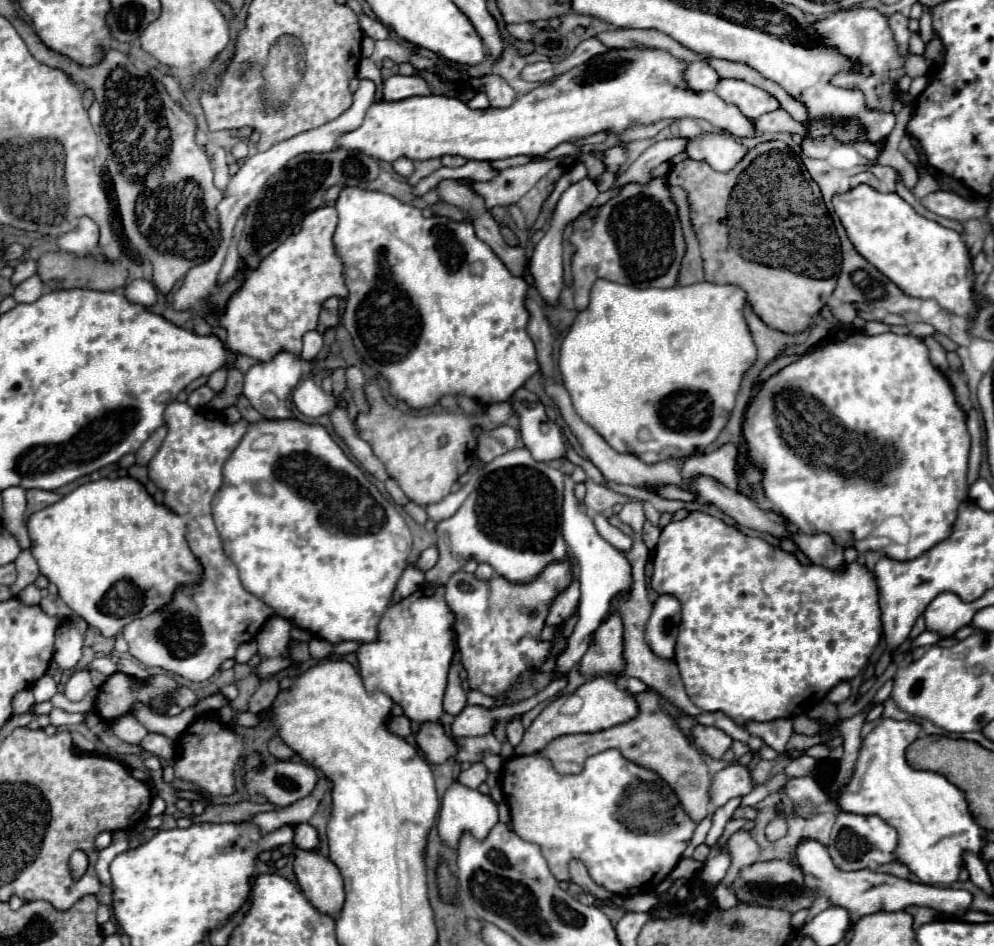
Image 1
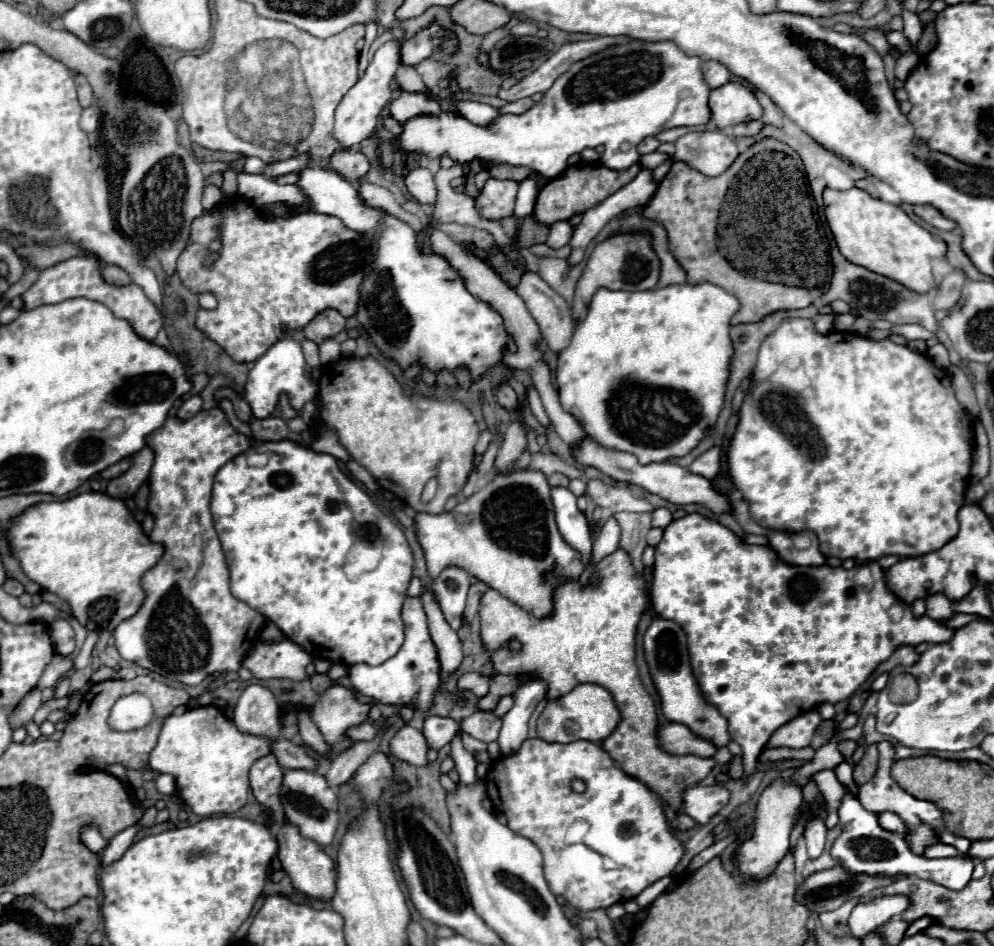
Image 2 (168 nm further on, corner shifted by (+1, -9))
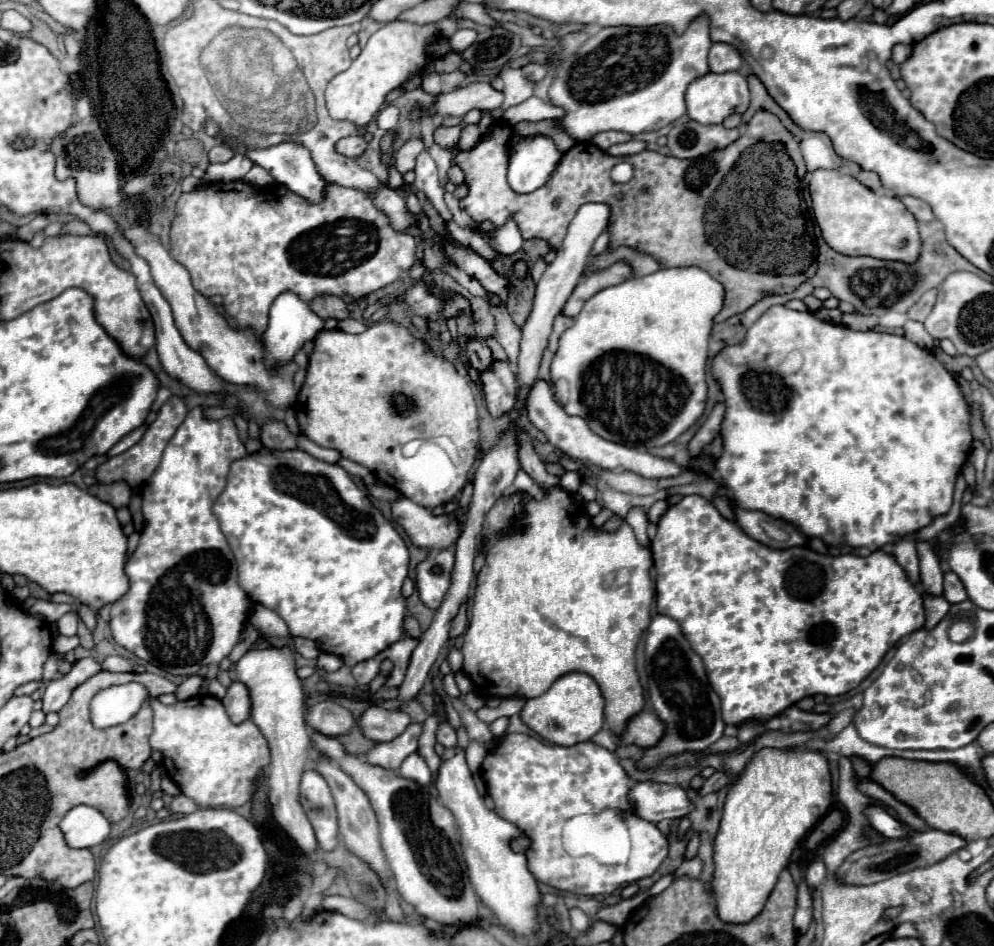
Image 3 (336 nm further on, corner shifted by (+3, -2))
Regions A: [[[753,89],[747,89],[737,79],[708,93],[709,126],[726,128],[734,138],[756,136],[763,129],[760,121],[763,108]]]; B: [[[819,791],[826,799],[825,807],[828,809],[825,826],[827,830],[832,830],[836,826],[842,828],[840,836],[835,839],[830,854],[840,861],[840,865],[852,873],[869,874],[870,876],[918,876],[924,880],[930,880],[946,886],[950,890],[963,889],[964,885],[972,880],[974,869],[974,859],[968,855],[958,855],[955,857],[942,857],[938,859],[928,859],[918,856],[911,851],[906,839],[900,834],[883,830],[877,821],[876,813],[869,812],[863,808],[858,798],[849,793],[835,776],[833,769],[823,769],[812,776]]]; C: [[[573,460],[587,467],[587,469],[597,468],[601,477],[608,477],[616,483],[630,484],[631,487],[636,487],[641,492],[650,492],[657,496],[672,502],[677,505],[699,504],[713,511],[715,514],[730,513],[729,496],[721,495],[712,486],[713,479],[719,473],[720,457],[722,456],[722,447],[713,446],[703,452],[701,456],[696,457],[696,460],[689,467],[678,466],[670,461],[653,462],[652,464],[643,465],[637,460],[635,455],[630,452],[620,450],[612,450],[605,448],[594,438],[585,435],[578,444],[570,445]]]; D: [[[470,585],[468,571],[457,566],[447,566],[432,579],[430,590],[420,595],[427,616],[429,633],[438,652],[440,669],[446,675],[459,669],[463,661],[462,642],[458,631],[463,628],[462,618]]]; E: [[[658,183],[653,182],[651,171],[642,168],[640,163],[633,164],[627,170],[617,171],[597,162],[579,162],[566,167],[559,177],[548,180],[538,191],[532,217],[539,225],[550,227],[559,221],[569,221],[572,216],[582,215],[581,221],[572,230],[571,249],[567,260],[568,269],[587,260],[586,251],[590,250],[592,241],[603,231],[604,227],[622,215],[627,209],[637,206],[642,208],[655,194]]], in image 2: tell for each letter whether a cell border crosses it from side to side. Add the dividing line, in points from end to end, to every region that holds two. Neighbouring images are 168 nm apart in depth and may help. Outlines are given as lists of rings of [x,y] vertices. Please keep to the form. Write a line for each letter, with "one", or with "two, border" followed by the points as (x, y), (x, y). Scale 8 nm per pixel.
A: two, border (759, 119), (737, 123), (729, 130)
B: two, border (848, 793), (842, 798), (838, 807), (838, 824)
C: two, border (688, 467), (692, 473), (702, 475), (711, 481)
D: two, border (430, 590), (442, 616), (457, 631)
E: two, border (642, 169), (630, 181), (613, 193), (589, 206), (582, 215)

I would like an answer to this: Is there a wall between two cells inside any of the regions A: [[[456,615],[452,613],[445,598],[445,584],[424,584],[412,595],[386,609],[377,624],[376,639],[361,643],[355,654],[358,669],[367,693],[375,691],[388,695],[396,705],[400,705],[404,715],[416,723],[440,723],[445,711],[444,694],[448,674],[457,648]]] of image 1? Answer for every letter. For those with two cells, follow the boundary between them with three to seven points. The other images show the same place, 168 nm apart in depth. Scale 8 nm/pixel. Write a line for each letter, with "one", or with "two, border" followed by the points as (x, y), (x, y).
A: one

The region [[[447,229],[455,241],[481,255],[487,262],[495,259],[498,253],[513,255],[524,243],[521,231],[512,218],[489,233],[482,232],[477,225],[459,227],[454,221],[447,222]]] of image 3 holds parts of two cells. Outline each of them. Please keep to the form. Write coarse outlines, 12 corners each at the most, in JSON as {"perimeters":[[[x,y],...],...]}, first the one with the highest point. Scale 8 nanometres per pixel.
{"perimeters":[[[512,218],[489,233],[468,226],[502,255],[513,255],[524,243]],[[447,222],[455,241],[481,255],[487,262],[497,257],[478,233]]]}

